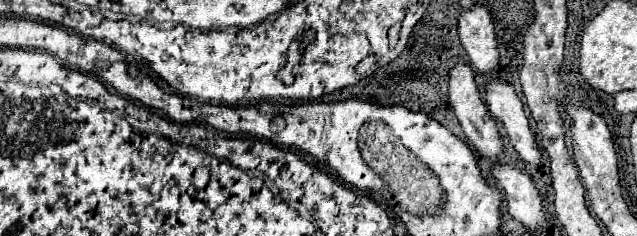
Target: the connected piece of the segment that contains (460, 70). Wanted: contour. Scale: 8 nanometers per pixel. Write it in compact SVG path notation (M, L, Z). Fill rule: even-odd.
M456 64L452 70L450 70L450 80L448 80L448 94L450 94L450 104L454 108L454 114L456 118L460 120L460 126L466 134L466 138L478 148L478 152L490 160L496 160L500 154L502 154L502 136L498 134L498 128L496 128L496 122L492 120L492 116L488 114L488 108L486 104L482 102L480 94L478 94L478 86L474 82L474 72L468 64Z

